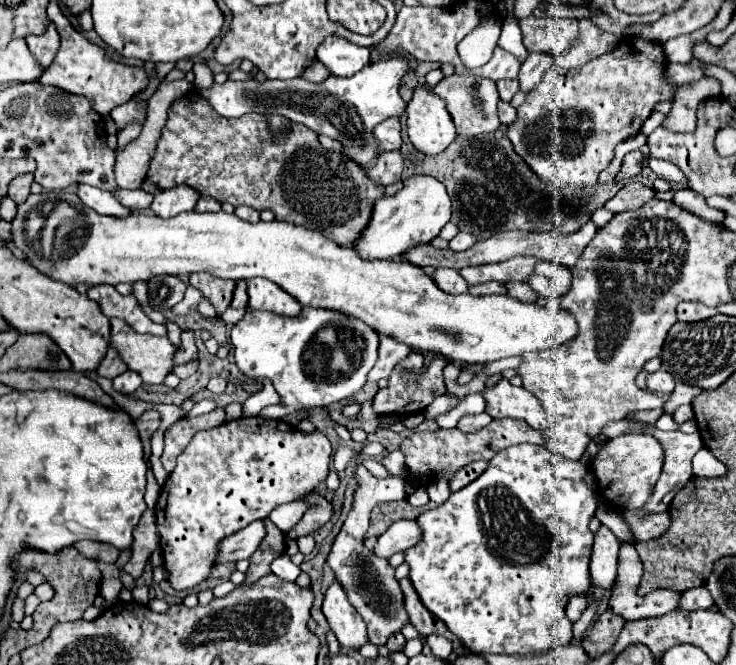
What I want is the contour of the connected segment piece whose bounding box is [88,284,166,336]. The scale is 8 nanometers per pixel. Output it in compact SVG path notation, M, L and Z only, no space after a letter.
M102 284L88 290L90 300L96 300L100 304L100 310L108 318L122 318L126 320L136 332L148 332L154 336L166 336L166 328L162 324L154 324L140 308L138 300L130 296L122 296L116 292L114 286Z

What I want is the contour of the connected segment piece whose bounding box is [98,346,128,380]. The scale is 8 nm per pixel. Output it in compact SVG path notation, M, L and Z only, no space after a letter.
M108 348L108 354L106 354L106 358L102 360L102 364L100 364L100 368L98 368L98 376L104 376L104 378L116 378L116 376L120 376L122 372L126 372L128 370L128 366L124 364L124 360L118 356L118 350L116 348Z

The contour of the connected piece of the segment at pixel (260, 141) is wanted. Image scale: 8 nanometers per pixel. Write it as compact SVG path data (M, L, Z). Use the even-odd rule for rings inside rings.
M196 90L188 92L182 100L174 102L168 112L166 126L162 128L162 138L156 148L156 156L150 164L146 176L158 188L168 190L178 184L192 186L202 196L214 196L220 204L230 202L232 206L252 206L258 212L272 210L278 220L286 220L310 230L322 232L326 238L340 246L352 248L358 232L366 228L370 218L370 206L378 196L384 196L384 186L374 184L360 164L354 164L342 152L330 152L318 142L318 134L302 124L290 122L290 126L280 134L270 134L268 118L262 114L244 114L242 118L222 118L218 116L206 100L202 100ZM298 148L300 148L300 188L298 188Z

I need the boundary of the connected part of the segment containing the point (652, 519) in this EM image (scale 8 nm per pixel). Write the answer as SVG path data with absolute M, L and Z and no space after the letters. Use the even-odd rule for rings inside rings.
M634 510L634 512L622 512L622 516L630 524L634 538L640 542L660 538L670 528L670 512L646 516L642 510Z

